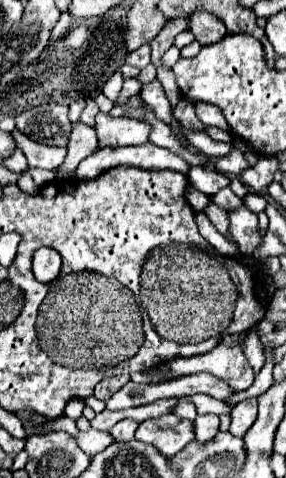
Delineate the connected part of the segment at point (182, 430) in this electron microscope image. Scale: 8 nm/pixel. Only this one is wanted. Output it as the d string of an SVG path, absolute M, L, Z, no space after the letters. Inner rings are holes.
M164 414L160 418L144 420L136 430L136 440L156 446L164 456L172 458L184 446L196 440L192 422L182 420L174 414Z

